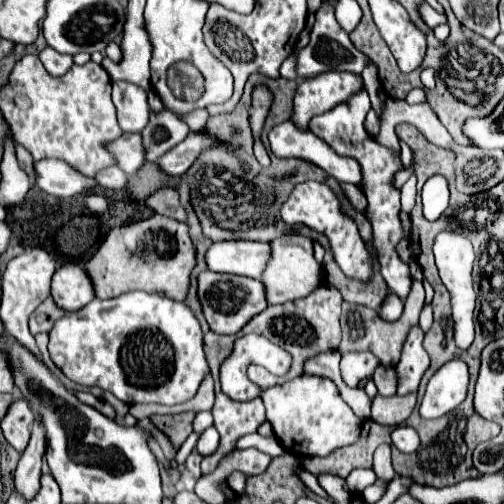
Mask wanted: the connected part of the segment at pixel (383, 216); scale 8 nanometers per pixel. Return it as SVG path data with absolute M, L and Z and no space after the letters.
M364 91L352 95L352 99L344 101L344 103L338 103L336 107L332 107L332 111L326 111L322 115L316 115L312 119L312 131L314 135L318 135L320 139L324 139L336 153L340 155L348 155L348 157L354 157L358 159L358 163L362 165L362 175L364 175L364 195L368 199L368 219L374 227L374 245L378 249L378 263L380 263L380 271L382 271L382 277L384 281L388 283L388 287L402 299L406 301L408 293L410 293L410 287L412 287L412 277L410 277L410 271L408 271L408 265L396 255L394 247L400 239L404 239L402 235L402 227L400 227L400 221L398 221L398 211L400 211L400 191L396 191L392 187L392 179L394 179L394 173L398 169L402 169L402 161L386 147L378 145L364 129L364 119L366 119L366 113L370 109L370 97Z

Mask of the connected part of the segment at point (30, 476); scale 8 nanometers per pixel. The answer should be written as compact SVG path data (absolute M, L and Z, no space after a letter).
M40 421L32 425L32 437L14 471L14 487L24 499L34 499L40 489L40 461L46 451L46 435Z

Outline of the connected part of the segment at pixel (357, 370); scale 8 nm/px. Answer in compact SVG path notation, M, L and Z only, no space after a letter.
M346 353L340 361L342 381L348 387L356 387L360 379L372 377L380 361L372 353Z

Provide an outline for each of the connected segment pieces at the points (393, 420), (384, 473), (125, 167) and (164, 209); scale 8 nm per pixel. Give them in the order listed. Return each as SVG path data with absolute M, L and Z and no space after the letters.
M416 395L376 397L376 401L372 401L372 419L376 423L396 427L410 417L414 405L416 405Z
M380 445L374 453L374 473L386 481L394 479L394 469L392 469L392 461L390 461L390 445Z
M122 133L120 139L108 143L108 151L116 159L116 167L120 167L126 175L134 175L144 163L140 133Z
M170 187L152 193L150 199L146 199L144 203L146 203L146 207L150 207L154 213L172 217L172 219L176 219L176 221L186 221L186 213L184 213L184 209L180 207L178 193L176 193L174 189L170 189Z

